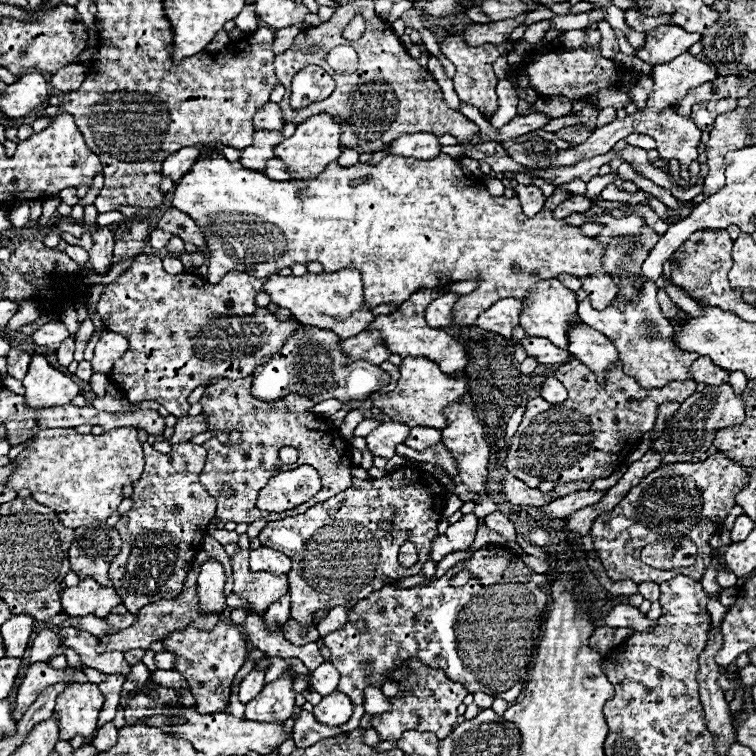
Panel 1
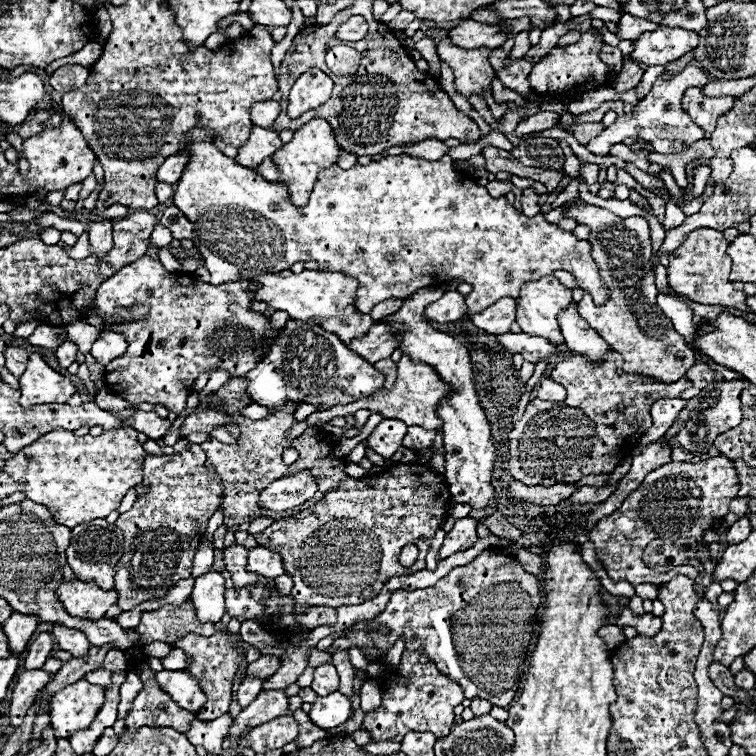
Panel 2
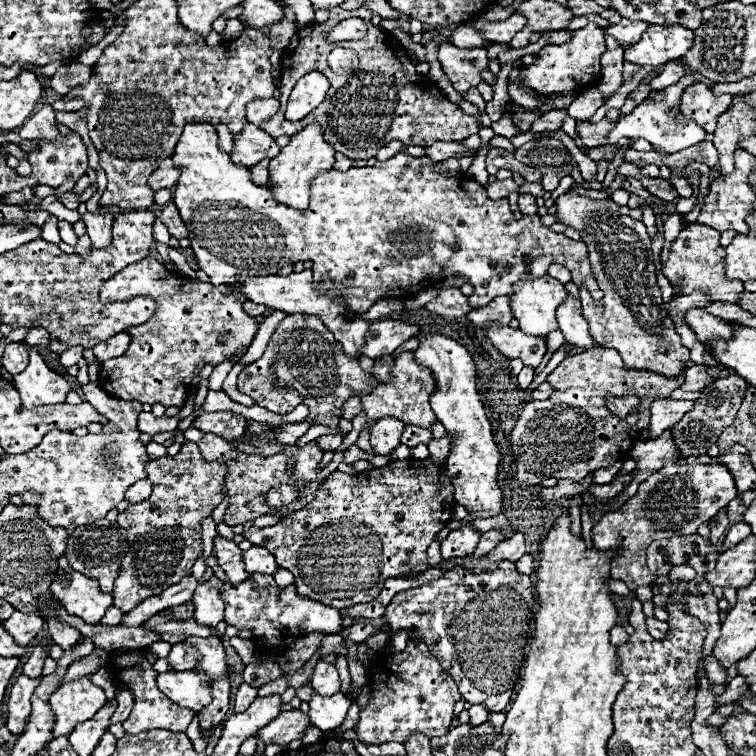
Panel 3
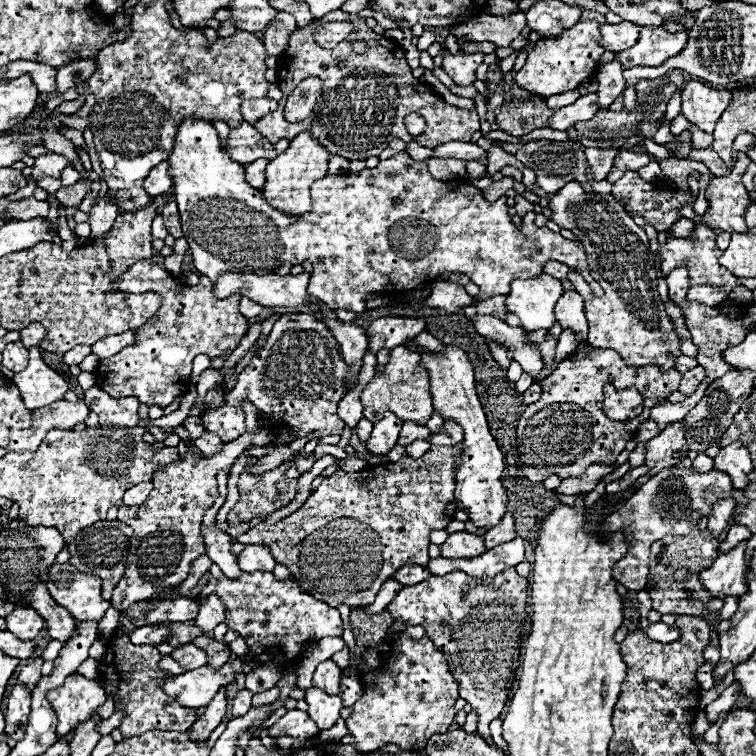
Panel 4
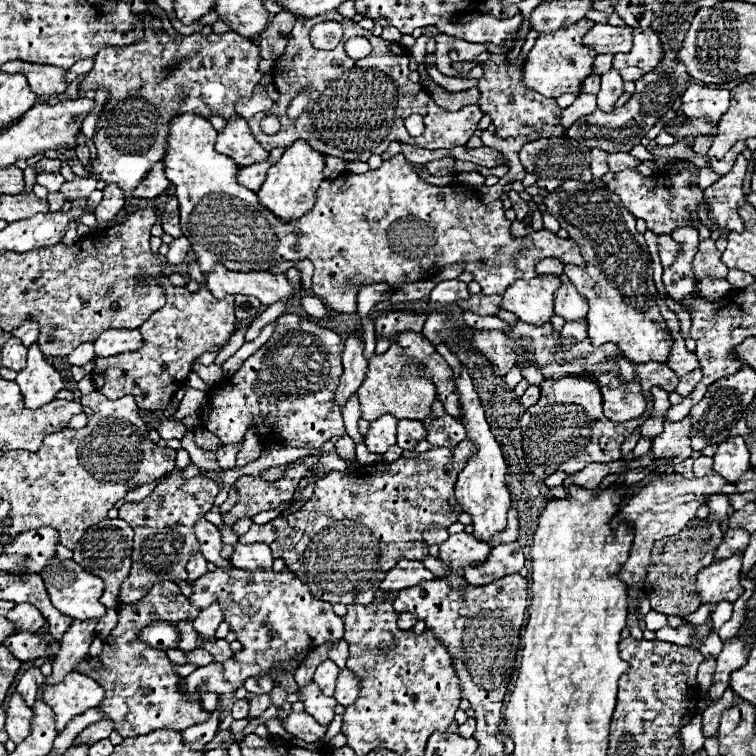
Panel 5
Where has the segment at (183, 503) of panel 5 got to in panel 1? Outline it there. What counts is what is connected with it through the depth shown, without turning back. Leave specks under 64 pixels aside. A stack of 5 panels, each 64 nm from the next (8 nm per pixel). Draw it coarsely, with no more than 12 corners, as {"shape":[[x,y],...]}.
{"shape":[[142,448],[108,570],[130,614],[176,598],[216,512],[206,450]]}

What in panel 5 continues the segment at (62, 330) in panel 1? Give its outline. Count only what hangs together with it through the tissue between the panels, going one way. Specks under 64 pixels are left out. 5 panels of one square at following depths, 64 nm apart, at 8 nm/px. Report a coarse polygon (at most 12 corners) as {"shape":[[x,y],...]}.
{"shape":[[24,322],[12,330],[24,346],[34,344],[40,334],[36,322]]}

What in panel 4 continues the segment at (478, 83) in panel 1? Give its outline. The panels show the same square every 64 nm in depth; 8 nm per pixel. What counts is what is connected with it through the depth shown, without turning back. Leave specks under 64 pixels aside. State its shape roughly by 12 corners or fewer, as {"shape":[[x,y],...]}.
{"shape":[[444,50],[442,68],[458,86],[476,82],[482,52],[450,54]]}

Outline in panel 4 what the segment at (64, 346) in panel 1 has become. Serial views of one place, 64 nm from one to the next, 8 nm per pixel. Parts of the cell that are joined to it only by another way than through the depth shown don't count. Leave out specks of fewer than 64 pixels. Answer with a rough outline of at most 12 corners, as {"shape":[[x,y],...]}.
{"shape":[[76,346],[64,354],[66,366],[78,366],[92,346]]}

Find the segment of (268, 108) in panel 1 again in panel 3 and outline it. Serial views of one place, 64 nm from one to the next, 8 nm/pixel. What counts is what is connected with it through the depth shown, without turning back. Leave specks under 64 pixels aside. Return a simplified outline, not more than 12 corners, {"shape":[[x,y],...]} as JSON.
{"shape":[[276,98],[252,100],[246,106],[248,122],[260,126],[280,110]]}

